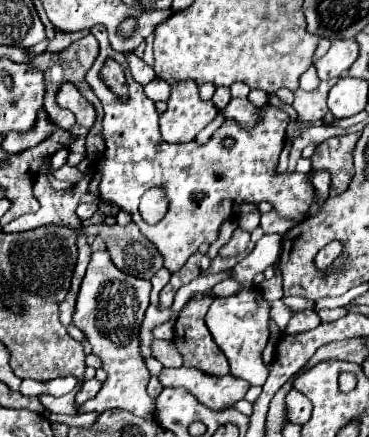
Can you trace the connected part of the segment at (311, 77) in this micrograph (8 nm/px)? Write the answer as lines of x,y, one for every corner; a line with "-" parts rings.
311,66
311,68
301,76
301,88
303,88
303,90
313,92
313,90
319,86
319,82
321,82
321,80
317,78
317,72
313,70
313,66

